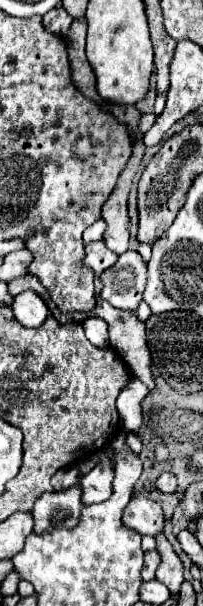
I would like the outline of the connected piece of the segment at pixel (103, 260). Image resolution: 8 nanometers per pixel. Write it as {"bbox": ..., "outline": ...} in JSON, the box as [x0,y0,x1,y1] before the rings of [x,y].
{"bbox":[84,242,118,296],"outline":[[[92,242],[92,244],[86,244],[86,258],[84,258],[84,264],[90,266],[95,272],[95,294],[98,296],[101,289],[100,274],[110,268],[114,262],[118,260],[118,256],[106,248],[104,242]]]}

